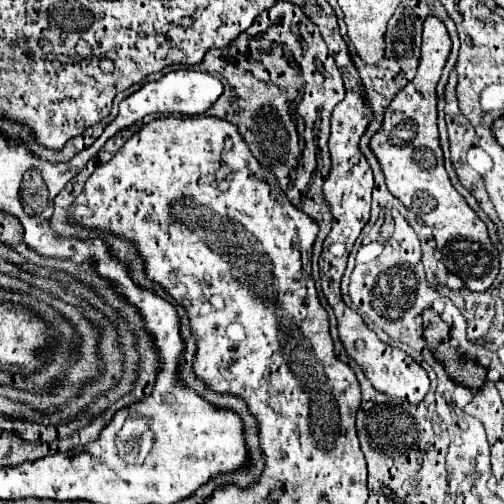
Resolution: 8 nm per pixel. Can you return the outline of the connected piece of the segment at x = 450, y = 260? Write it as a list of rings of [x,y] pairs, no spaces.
[[[436,16],[426,18],[418,74],[392,100],[390,108],[386,110],[384,124],[380,132],[374,134],[370,146],[382,164],[388,190],[396,198],[400,198],[406,208],[412,208],[426,226],[434,230],[436,246],[444,254],[448,270],[460,276],[466,288],[484,292],[492,286],[500,272],[500,254],[488,236],[486,224],[452,186],[450,176],[444,168],[444,156],[436,126],[436,86],[450,50],[452,42],[442,20]]]

